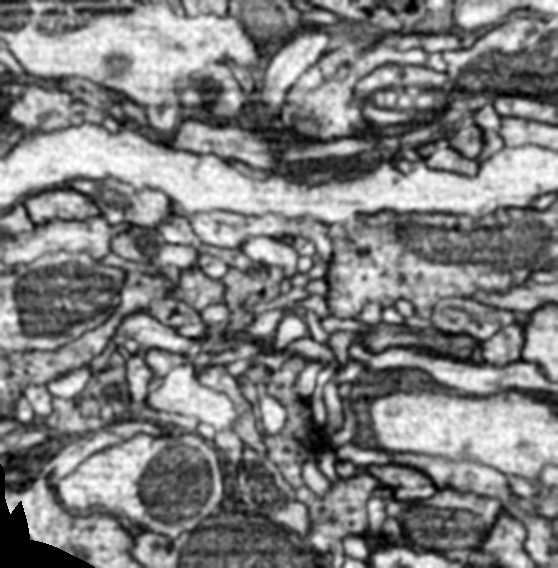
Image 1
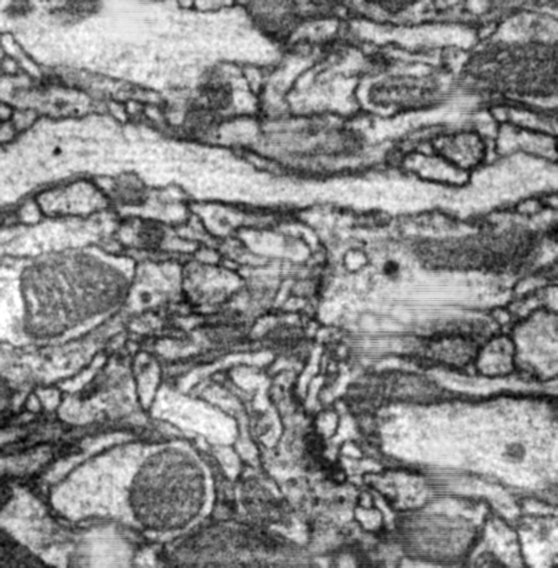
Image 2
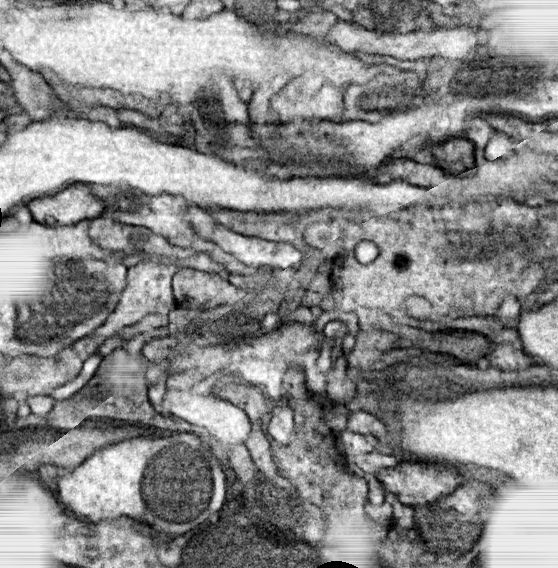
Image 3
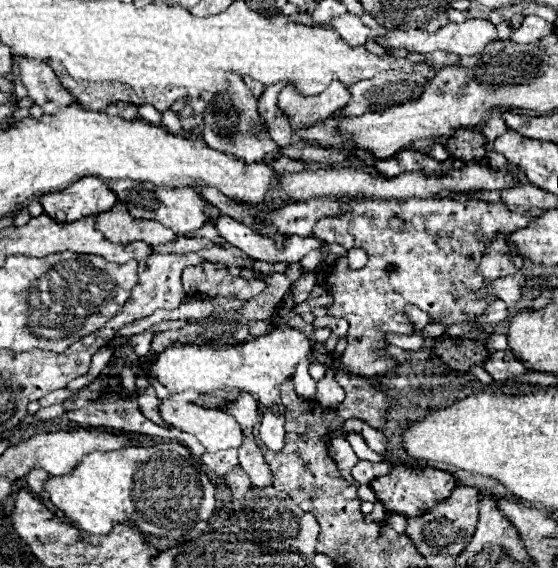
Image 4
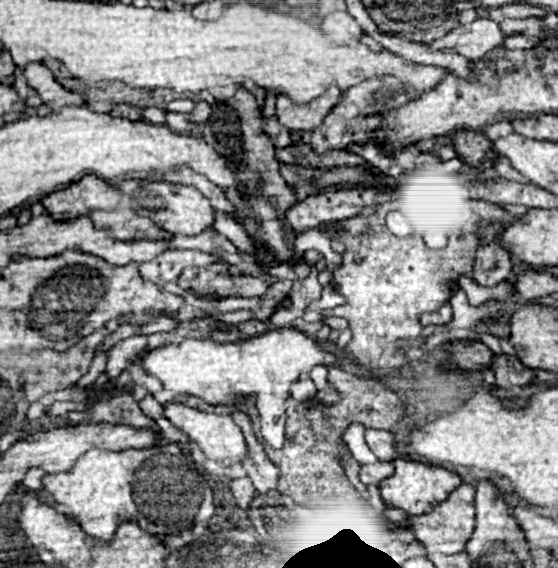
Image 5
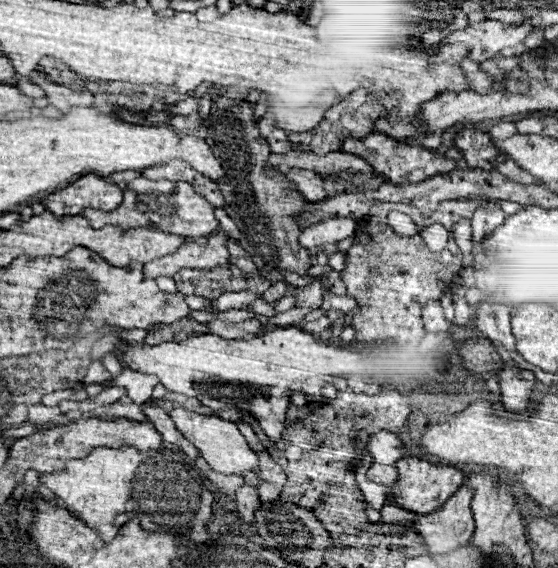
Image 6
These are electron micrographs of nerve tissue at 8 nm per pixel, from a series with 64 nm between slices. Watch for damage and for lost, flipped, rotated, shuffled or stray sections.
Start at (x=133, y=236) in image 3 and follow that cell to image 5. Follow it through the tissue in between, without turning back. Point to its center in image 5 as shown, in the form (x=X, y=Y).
(x=124, y=224)

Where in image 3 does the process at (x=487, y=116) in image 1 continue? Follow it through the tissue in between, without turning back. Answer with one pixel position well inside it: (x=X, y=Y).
(x=479, y=132)

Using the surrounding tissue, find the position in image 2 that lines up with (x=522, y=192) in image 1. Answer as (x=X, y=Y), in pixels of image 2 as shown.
(x=514, y=200)

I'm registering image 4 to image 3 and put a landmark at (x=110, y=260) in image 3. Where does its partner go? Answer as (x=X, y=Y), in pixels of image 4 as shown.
(x=120, y=253)

